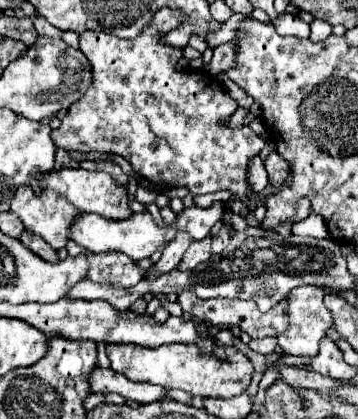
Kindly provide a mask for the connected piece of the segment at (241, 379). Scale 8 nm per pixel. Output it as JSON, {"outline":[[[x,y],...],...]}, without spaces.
{"outline":[[[108,343],[106,354],[110,368],[131,380],[145,380],[147,384],[161,384],[163,388],[179,388],[191,396],[233,398],[249,388],[253,376],[253,364],[241,352],[231,346],[223,346],[229,360],[217,360],[217,356],[201,356],[193,344],[169,344],[161,348],[138,348],[135,344]]]}

